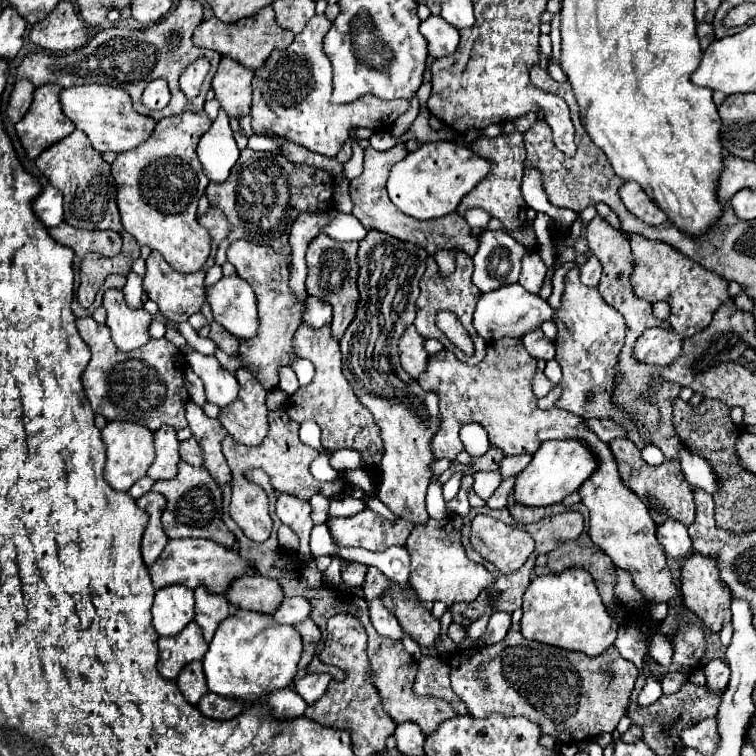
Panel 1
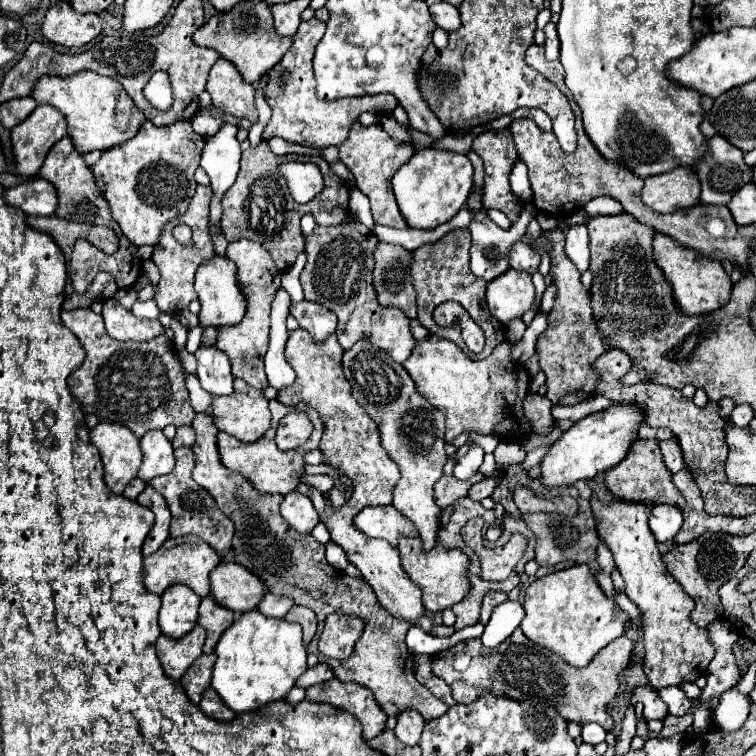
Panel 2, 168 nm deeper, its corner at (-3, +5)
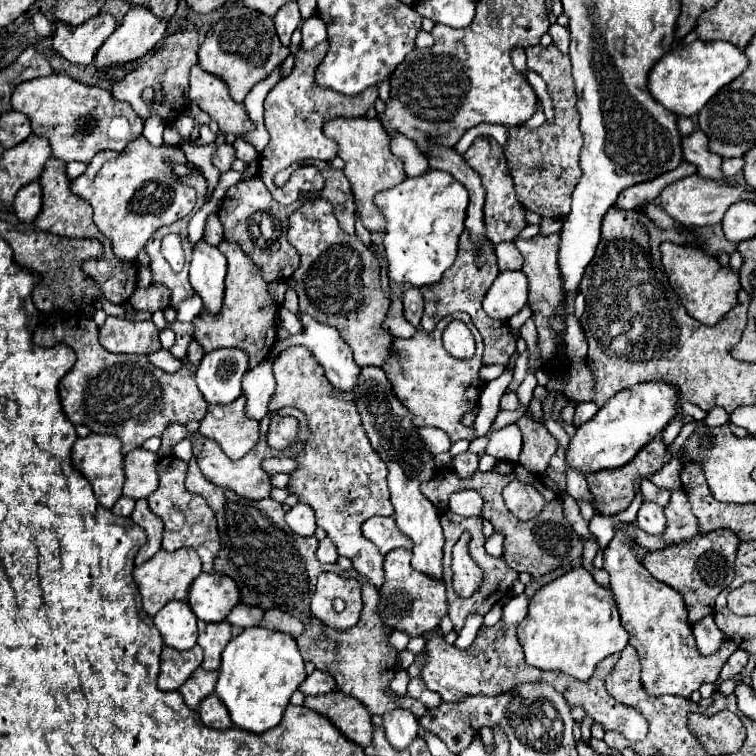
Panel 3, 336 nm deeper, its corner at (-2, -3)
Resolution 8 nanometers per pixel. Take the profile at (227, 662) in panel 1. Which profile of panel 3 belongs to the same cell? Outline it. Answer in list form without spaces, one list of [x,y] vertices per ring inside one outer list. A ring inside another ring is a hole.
[[[262,626],[246,628],[228,642],[218,672],[218,698],[228,708],[232,722],[254,734],[262,734],[280,724],[290,696],[306,678],[304,660],[298,652],[296,640],[284,632],[274,632]]]

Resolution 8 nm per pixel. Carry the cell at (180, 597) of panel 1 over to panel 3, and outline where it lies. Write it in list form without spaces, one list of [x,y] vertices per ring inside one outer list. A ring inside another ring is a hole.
[[[170,602],[156,616],[154,624],[162,634],[166,646],[176,650],[190,650],[196,644],[198,628],[196,616],[186,602]]]

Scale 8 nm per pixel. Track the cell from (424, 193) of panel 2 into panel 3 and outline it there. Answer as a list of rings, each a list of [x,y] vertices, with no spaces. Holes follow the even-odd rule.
[[[428,170],[424,176],[406,178],[398,186],[378,192],[374,204],[386,218],[382,244],[388,278],[396,284],[408,284],[414,288],[438,284],[458,256],[468,190],[448,172]]]

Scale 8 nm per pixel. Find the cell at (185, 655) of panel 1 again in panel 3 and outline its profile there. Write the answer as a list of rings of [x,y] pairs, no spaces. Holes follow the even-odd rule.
[[[196,644],[190,650],[174,650],[164,646],[160,656],[160,676],[158,688],[160,690],[178,690],[186,678],[200,666],[202,662],[202,648]]]

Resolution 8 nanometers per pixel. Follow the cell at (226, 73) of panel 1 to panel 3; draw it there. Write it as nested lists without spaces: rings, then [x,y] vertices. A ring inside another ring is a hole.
[[[200,66],[190,70],[188,98],[194,100],[204,112],[208,112],[224,134],[242,136],[256,128],[256,124],[248,118],[244,104],[238,104],[230,98],[226,84],[220,78],[206,74]]]

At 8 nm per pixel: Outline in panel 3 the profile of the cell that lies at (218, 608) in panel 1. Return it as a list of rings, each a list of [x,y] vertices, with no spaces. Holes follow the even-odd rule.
[[[198,622],[198,644],[204,650],[202,668],[204,670],[218,670],[220,668],[220,656],[230,642],[232,626],[226,622]]]

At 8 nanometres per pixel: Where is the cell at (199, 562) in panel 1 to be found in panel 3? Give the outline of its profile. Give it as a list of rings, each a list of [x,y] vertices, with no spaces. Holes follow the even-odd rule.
[[[180,548],[180,550],[174,550],[174,552],[160,550],[146,564],[134,566],[134,572],[132,572],[134,582],[138,584],[138,590],[140,590],[140,596],[142,596],[144,612],[148,616],[156,616],[158,610],[172,600],[186,600],[190,584],[200,574],[202,574],[202,562],[198,560],[198,554],[192,548]]]

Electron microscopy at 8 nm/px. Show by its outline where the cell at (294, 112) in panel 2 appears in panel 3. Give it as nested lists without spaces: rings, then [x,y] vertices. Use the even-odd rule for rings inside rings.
[[[320,42],[310,52],[298,50],[296,68],[292,70],[292,74],[282,78],[264,100],[264,126],[270,134],[270,142],[260,152],[258,176],[270,192],[274,190],[274,174],[288,168],[290,164],[304,160],[330,162],[336,156],[336,142],[326,138],[322,132],[326,120],[336,116],[366,116],[366,110],[374,106],[378,98],[376,88],[366,88],[366,92],[360,92],[358,96],[342,96],[340,92],[330,92],[330,88],[318,88],[318,84],[314,84],[314,72],[318,64],[324,60],[326,48],[328,42]]]

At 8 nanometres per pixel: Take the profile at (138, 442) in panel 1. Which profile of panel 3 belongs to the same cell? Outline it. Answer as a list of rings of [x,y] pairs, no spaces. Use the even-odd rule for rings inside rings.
[[[88,434],[86,438],[78,438],[72,446],[72,464],[92,484],[96,500],[110,510],[122,496],[124,486],[124,458],[120,452],[120,440],[104,434]]]

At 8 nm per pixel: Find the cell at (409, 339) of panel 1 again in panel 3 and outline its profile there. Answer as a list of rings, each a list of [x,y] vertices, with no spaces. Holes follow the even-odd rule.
[[[322,198],[304,200],[304,204],[288,218],[288,240],[300,254],[300,266],[294,272],[296,280],[296,292],[300,298],[300,312],[310,314],[314,320],[334,326],[344,342],[354,352],[354,362],[364,366],[382,366],[388,358],[392,336],[382,328],[382,322],[388,314],[390,302],[384,298],[380,290],[380,264],[374,258],[374,254],[362,244],[362,240],[356,234],[344,234],[338,226],[338,220],[334,216],[332,204]]]

